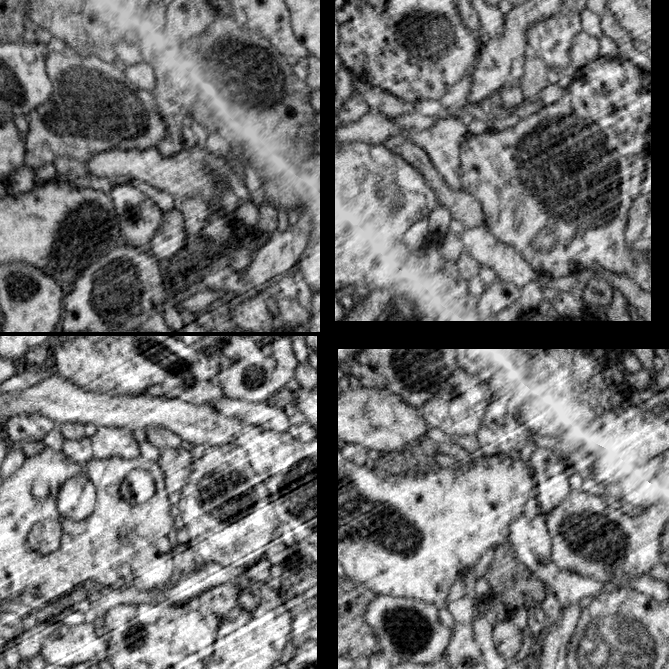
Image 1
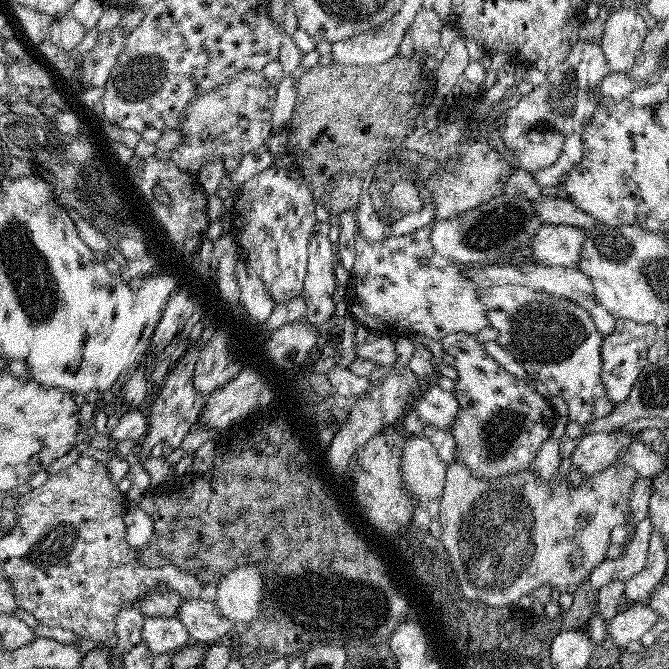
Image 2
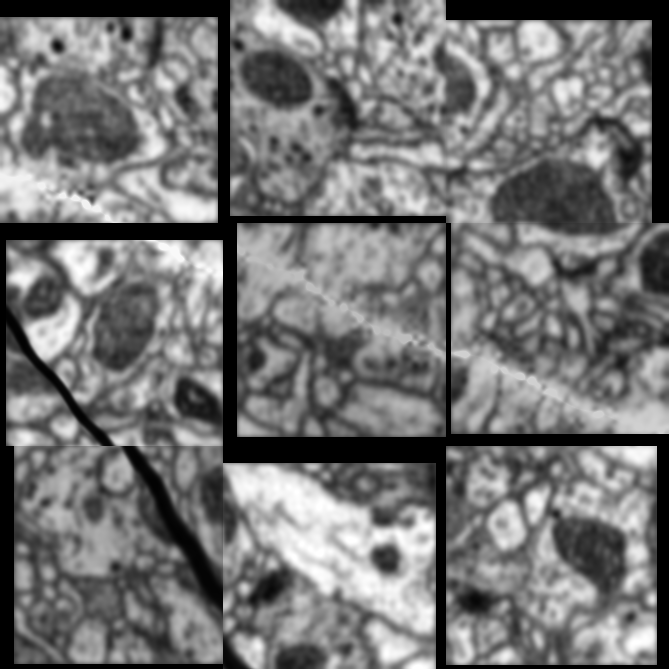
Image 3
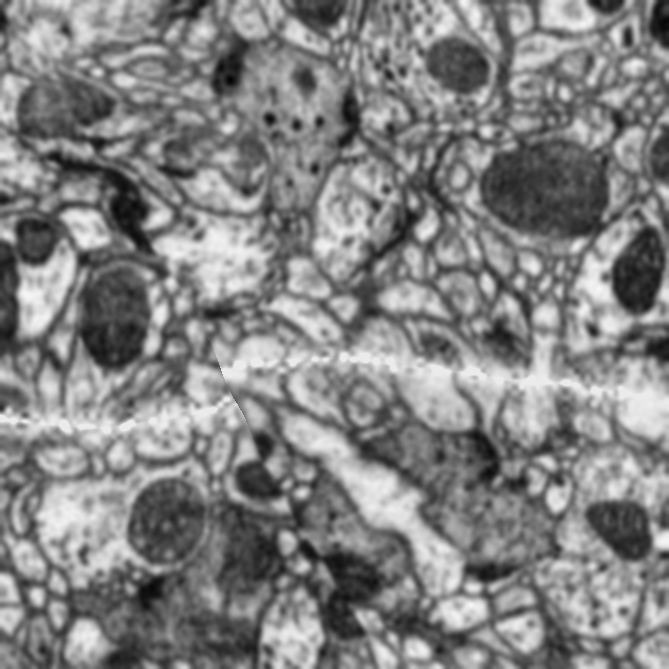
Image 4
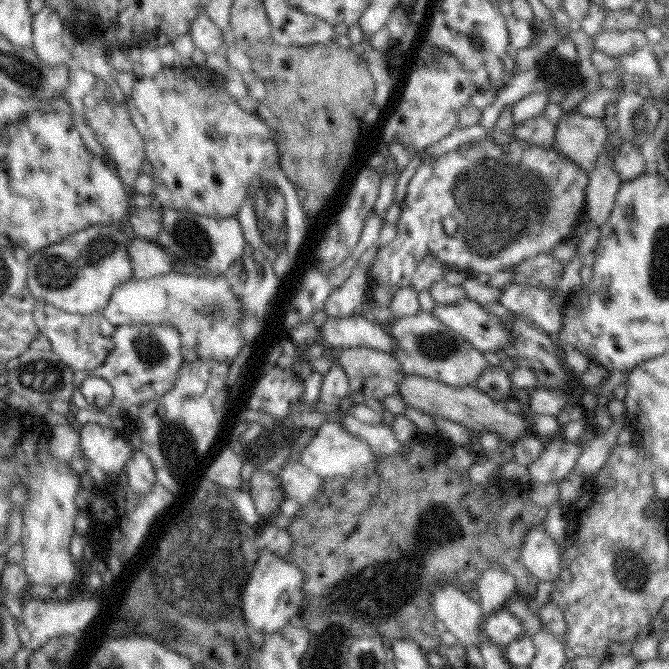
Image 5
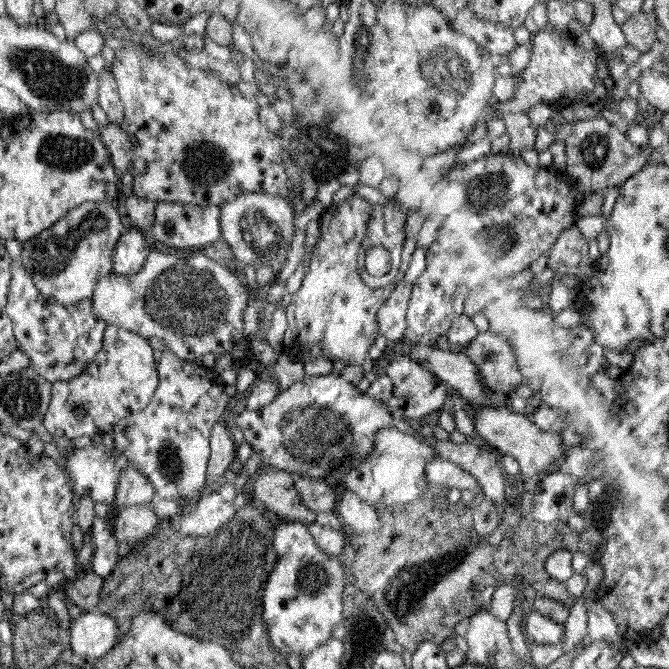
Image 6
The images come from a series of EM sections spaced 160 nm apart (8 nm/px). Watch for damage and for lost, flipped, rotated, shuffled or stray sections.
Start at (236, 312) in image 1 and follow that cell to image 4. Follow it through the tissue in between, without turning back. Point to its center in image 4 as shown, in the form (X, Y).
(319, 325)

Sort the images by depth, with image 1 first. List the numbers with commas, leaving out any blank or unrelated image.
1, 3, 4, 2, 5, 6

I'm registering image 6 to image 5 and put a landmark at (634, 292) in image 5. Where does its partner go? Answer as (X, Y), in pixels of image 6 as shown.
(635, 278)

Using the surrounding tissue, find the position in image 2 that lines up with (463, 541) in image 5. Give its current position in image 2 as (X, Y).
(212, 539)

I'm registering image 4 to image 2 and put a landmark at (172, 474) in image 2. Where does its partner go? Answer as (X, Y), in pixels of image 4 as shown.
(529, 468)

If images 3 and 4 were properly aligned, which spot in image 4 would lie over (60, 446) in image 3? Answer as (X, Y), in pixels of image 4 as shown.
(61, 479)

